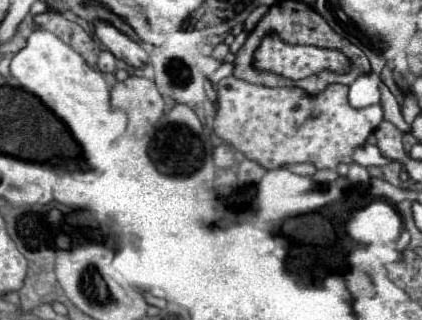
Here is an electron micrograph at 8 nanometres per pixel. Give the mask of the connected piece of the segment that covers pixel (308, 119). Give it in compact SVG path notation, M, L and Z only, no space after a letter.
M225 77L217 83L217 117L215 117L215 135L225 143L233 145L247 159L261 163L265 169L279 169L295 163L313 163L317 169L335 169L339 163L353 163L353 149L361 147L375 127L383 121L383 107L371 105L365 109L355 109L347 101L347 85L333 83L319 95L309 95L301 87L263 87L245 83L237 77Z

